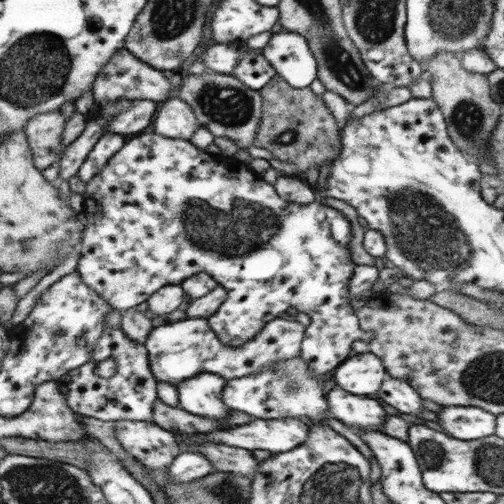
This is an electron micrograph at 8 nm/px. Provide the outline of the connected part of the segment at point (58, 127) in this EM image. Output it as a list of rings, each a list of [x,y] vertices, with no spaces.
[[[58,111],[33,116],[25,124],[24,132],[31,141],[32,153],[35,153],[35,165],[40,171],[52,173],[60,159],[60,149],[64,139],[64,116]]]

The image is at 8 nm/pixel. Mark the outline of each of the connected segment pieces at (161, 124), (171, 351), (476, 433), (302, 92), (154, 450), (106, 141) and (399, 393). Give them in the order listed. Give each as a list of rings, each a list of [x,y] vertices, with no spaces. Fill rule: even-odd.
[[[174,97],[158,104],[150,130],[173,139],[190,140],[192,134],[202,127],[191,105]]]
[[[190,317],[177,322],[167,322],[152,328],[144,346],[150,368],[157,381],[166,381],[178,386],[200,372],[216,373],[226,380],[256,375],[267,371],[274,364],[300,355],[300,343],[304,338],[305,326],[297,320],[276,317],[248,342],[232,347],[225,345],[220,336],[211,328],[210,319]]]
[[[472,405],[442,407],[440,426],[458,440],[478,440],[495,435],[496,415]]]
[[[273,76],[268,80],[268,84],[259,90],[262,95],[262,116],[258,124],[258,132],[254,142],[258,147],[262,147],[270,154],[270,158],[282,161],[282,163],[304,164],[308,166],[317,165],[320,167],[324,161],[333,163],[341,152],[341,134],[336,119],[328,110],[322,96],[316,95],[310,87],[292,88],[282,77]]]
[[[116,420],[116,438],[123,448],[138,459],[146,469],[160,470],[168,468],[174,462],[176,456],[184,450],[178,442],[176,434],[168,432],[157,426],[153,421],[140,420]]]
[[[107,132],[96,141],[77,175],[84,183],[88,183],[98,175],[98,172],[101,172],[101,168],[124,147],[125,143],[126,140],[121,134]]]
[[[386,378],[377,392],[378,398],[382,398],[386,404],[390,404],[399,410],[404,416],[415,421],[418,413],[424,410],[421,396],[415,388],[402,379]]]

